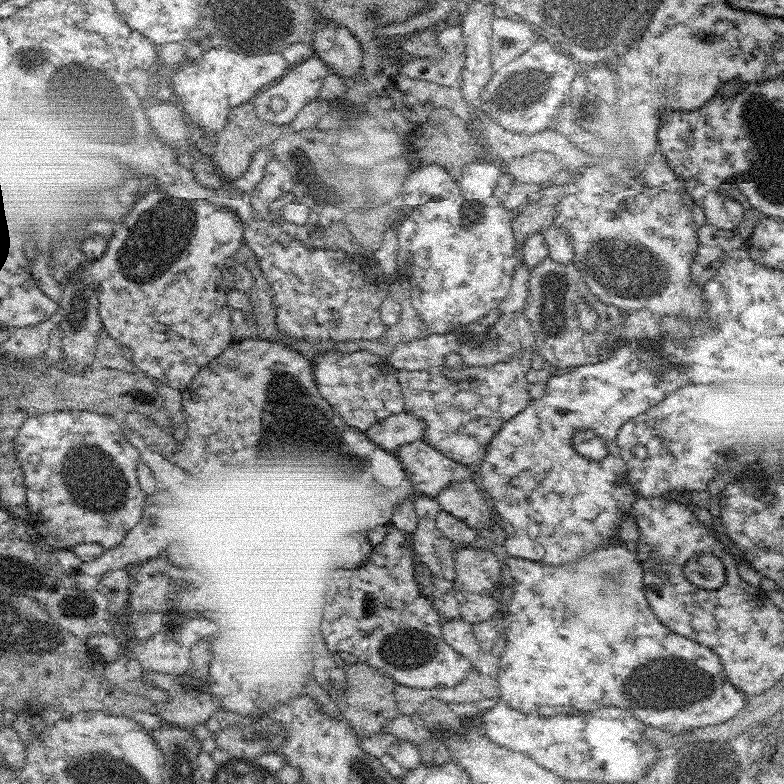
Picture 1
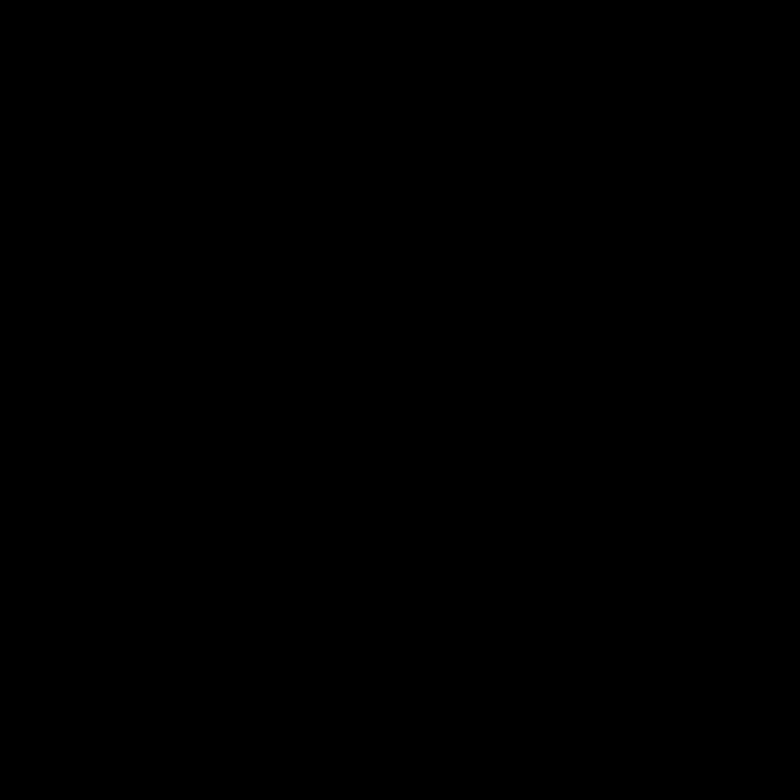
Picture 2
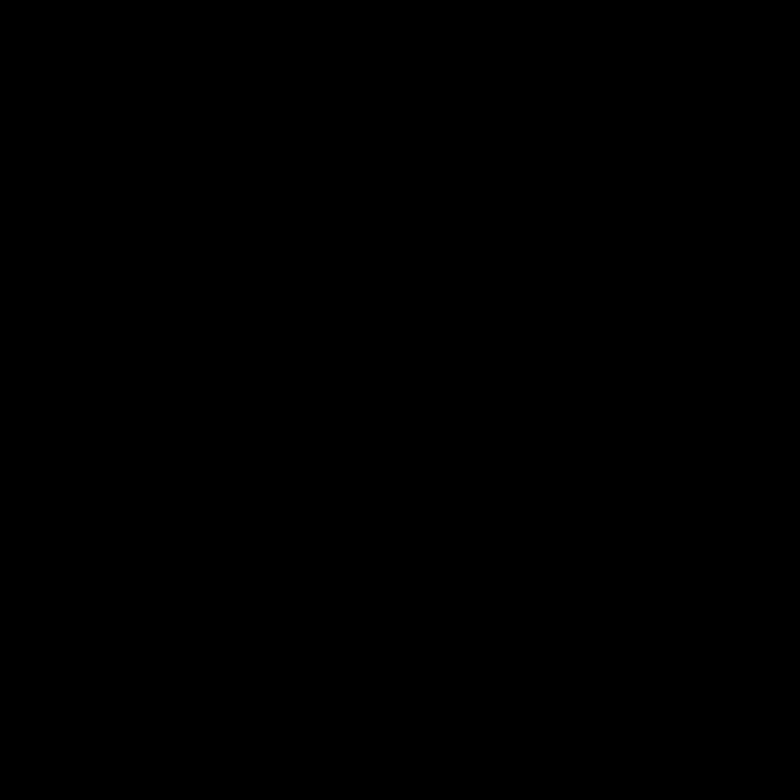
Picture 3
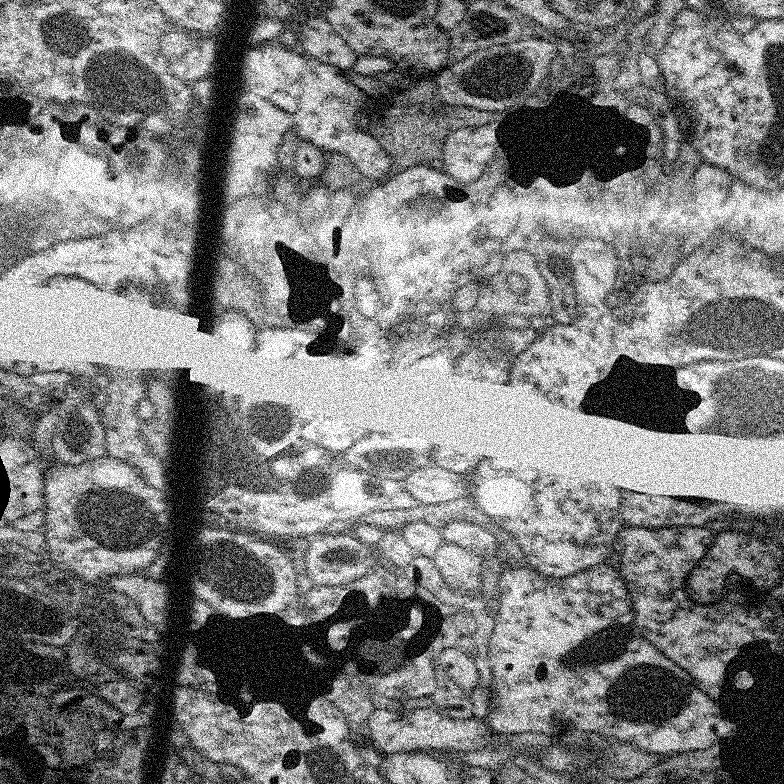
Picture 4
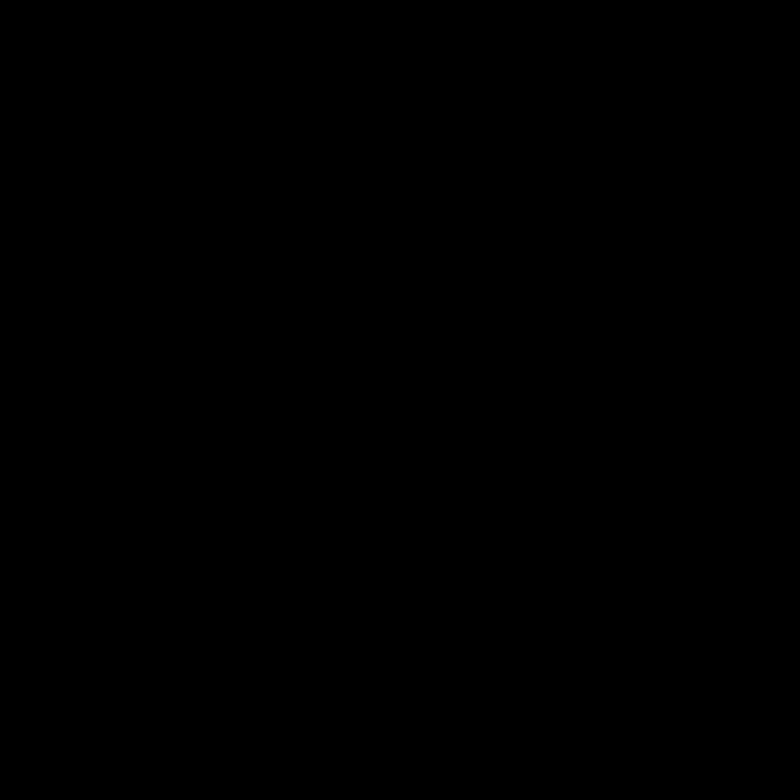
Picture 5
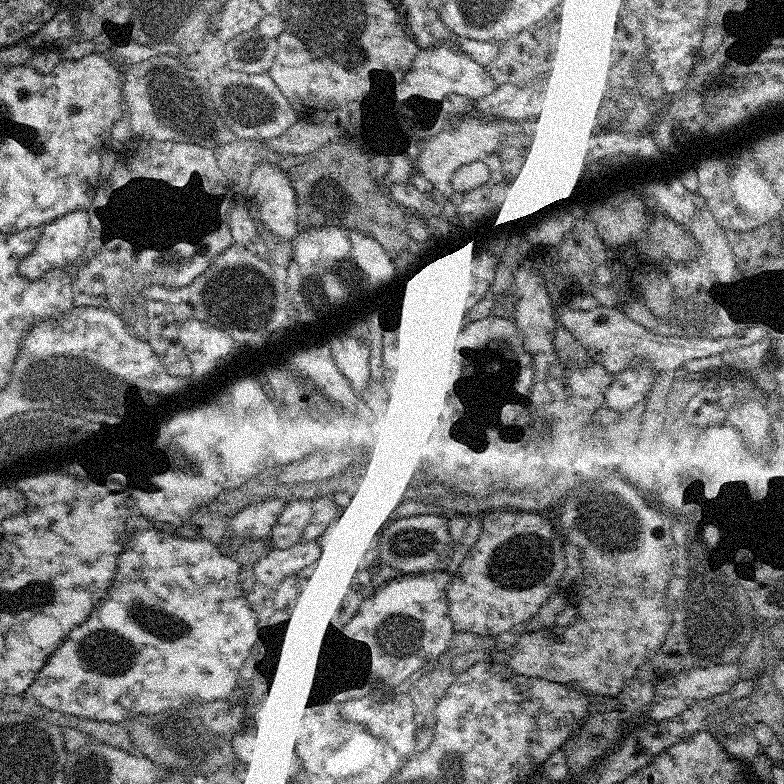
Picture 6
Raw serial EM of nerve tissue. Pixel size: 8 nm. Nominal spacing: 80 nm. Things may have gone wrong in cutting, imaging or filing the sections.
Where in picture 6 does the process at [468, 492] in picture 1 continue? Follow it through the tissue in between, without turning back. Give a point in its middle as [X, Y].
[255, 522]

